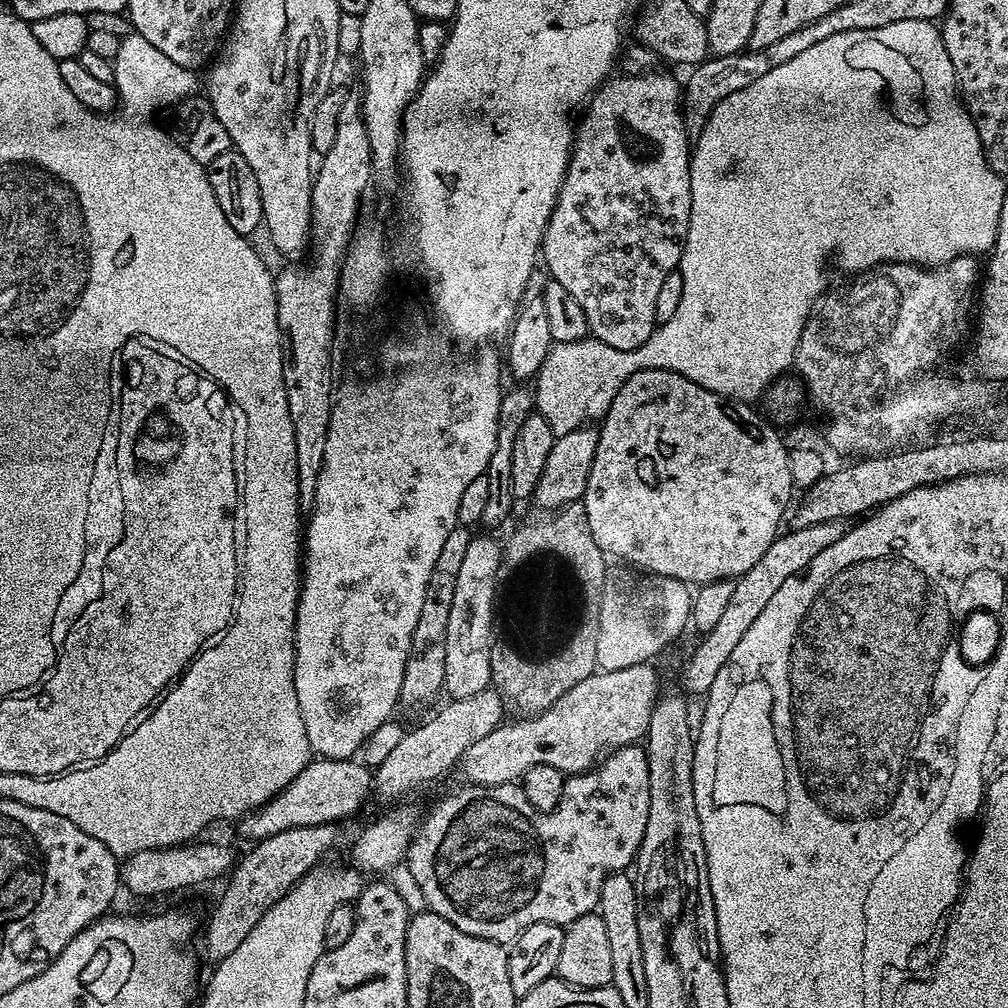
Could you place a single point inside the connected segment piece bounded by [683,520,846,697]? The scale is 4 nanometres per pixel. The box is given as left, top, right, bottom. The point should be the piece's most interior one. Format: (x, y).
(790, 554)

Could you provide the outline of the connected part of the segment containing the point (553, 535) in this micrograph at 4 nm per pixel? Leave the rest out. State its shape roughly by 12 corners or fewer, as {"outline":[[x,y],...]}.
{"outline":[[583,503],[503,545],[492,679],[545,712],[597,671],[610,564]]}

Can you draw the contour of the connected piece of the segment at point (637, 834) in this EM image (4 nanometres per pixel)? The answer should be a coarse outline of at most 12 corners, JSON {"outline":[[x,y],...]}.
{"outline":[[639,743],[552,812],[465,783],[406,863],[431,911],[511,945],[597,911],[650,814]]}

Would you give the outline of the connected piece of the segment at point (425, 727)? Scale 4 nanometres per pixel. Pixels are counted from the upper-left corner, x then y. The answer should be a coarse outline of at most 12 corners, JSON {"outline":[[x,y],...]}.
{"outline":[[492,686],[449,699],[375,769],[388,800],[455,769],[506,720]]}

